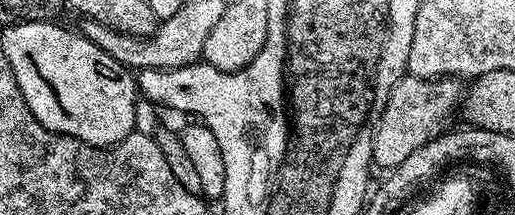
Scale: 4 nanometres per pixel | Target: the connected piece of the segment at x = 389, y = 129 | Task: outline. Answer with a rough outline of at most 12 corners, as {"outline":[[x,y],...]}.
{"outline":[[404,75],[374,131],[373,167],[401,169],[442,135],[458,78]]}

